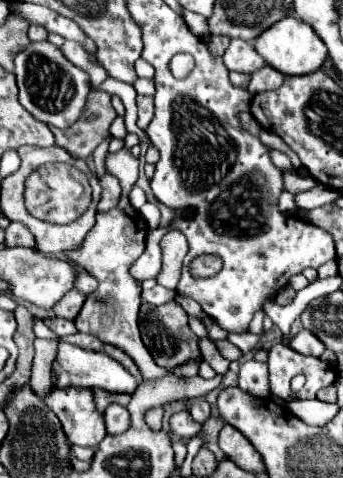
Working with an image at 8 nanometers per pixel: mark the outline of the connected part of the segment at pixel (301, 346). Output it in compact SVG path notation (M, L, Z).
M301 330L297 336L293 336L289 340L289 348L301 354L307 354L307 356L315 356L315 358L319 358L325 352L325 346L317 340L317 336L309 334L307 330Z

